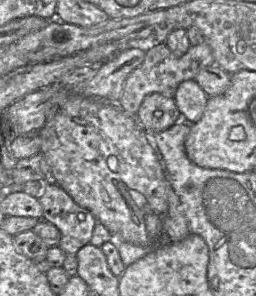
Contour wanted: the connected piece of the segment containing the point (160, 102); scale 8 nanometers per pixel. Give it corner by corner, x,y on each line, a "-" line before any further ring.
151,93
144,97
135,117
143,129
158,133
173,126
180,113
174,98

